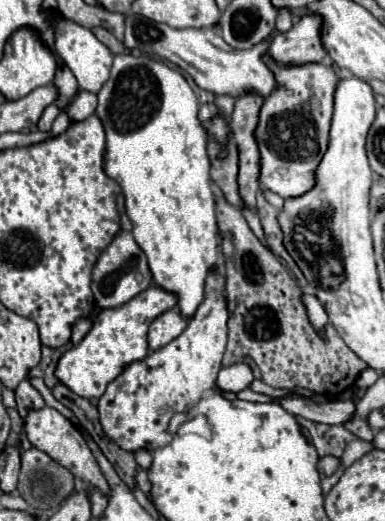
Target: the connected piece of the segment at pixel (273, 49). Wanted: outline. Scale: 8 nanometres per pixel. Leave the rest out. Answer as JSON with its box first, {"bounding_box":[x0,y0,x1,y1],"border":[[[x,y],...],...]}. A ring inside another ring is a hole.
{"bounding_box":[267,16,327,66],"border":[[[305,16],[285,34],[277,34],[267,48],[267,56],[279,66],[303,66],[327,60],[321,44],[321,18]]]}

